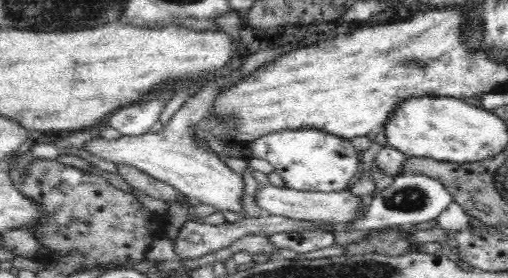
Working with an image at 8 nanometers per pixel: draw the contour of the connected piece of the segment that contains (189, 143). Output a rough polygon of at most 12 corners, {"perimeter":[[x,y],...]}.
{"perimeter":[[287,53],[250,54],[157,134],[88,141],[80,155],[153,175],[191,205],[245,212],[245,182],[195,141],[214,98]]}

